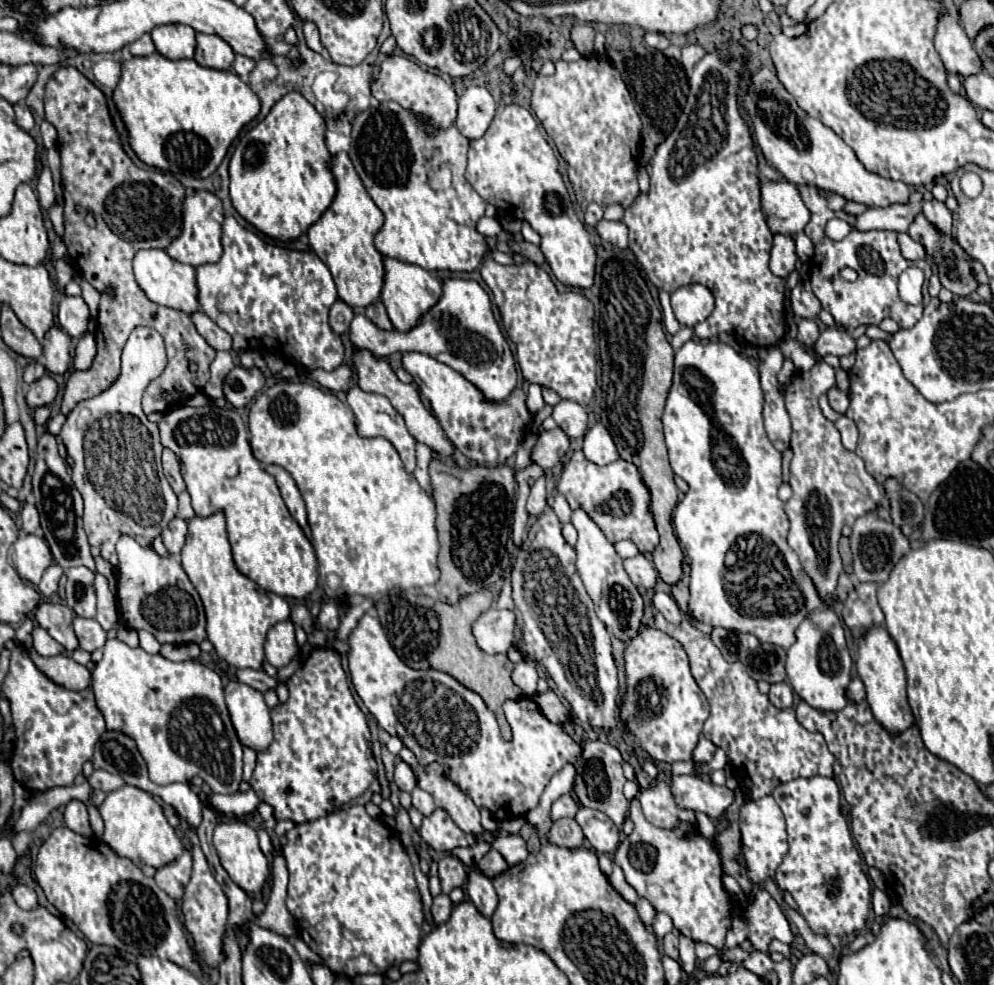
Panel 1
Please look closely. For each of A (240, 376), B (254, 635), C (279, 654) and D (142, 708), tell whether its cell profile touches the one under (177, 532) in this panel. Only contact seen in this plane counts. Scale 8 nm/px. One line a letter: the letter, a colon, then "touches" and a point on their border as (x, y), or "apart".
A: apart
B: touches (184, 539)
C: apart
D: apart

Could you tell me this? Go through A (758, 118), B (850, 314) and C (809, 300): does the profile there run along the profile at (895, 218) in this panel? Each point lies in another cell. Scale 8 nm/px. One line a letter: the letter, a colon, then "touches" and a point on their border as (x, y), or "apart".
A: touches (893, 204)
B: touches (877, 230)
C: apart

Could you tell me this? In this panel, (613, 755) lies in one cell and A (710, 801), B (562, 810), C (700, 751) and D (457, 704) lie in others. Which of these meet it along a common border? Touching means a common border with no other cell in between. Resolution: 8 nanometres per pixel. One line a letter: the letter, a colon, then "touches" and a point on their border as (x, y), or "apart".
A: apart
B: touches (575, 800)
C: apart
D: touches (579, 754)

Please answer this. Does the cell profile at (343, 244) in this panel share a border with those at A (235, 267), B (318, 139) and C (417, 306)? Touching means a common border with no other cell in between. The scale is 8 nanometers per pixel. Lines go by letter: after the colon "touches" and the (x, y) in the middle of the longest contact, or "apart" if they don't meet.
A: touches (327, 269)
B: touches (333, 196)
C: touches (383, 278)

